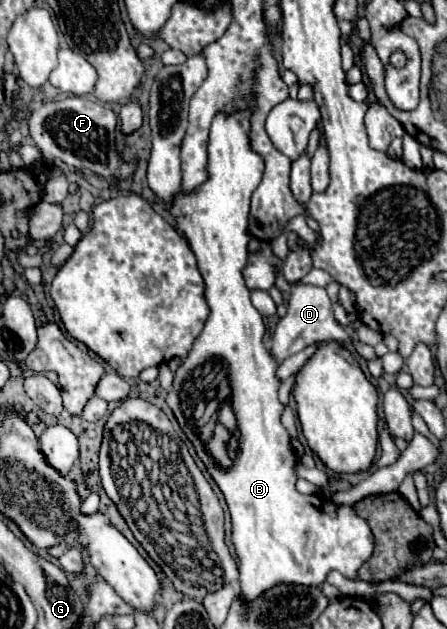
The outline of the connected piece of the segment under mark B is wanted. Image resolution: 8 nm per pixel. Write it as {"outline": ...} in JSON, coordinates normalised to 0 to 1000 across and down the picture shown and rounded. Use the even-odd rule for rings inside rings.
{"outline":[[[562,173],[521,180],[490,176],[481,183],[463,237],[463,288],[432,304],[400,304],[374,332],[396,367],[409,370],[427,399],[436,402],[445,431],[459,444],[468,504],[436,548],[468,548],[472,558],[499,561],[494,568],[423,564],[391,593],[374,641],[512,803],[521,828],[521,866],[535,886],[539,949],[548,955],[579,949],[620,927],[718,930],[740,905],[754,905],[776,921],[799,921],[799,908],[830,886],[839,870],[830,838],[794,816],[790,803],[763,803],[749,797],[745,803],[732,803],[723,793],[673,787],[660,777],[664,727],[651,717],[647,688],[624,669],[633,653],[633,644],[620,634],[624,606],[615,599],[624,577],[588,548],[588,504],[562,485],[557,459],[544,447],[544,428],[557,405],[553,390],[562,383],[553,367],[562,307],[575,300],[593,266],[588,250],[562,237],[557,186]],[[472,574],[499,574],[508,580],[517,647],[530,663],[535,714],[521,739],[508,746],[494,746],[459,717],[454,701],[432,685],[427,669],[409,660],[400,634],[414,603],[436,587]]]}

